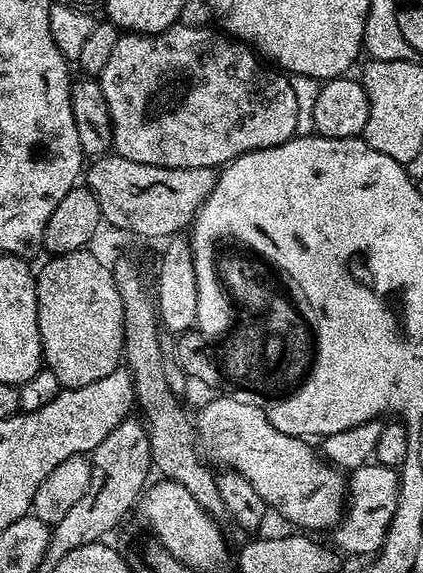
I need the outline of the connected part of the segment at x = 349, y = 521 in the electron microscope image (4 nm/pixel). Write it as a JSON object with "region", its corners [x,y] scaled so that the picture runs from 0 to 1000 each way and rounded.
{"region":[[[875,805],[849,818],[823,824],[816,890],[794,920],[785,921],[785,953],[818,970],[820,967],[863,969],[861,972],[889,969],[910,948],[946,866],[948,831],[936,815]]]}

